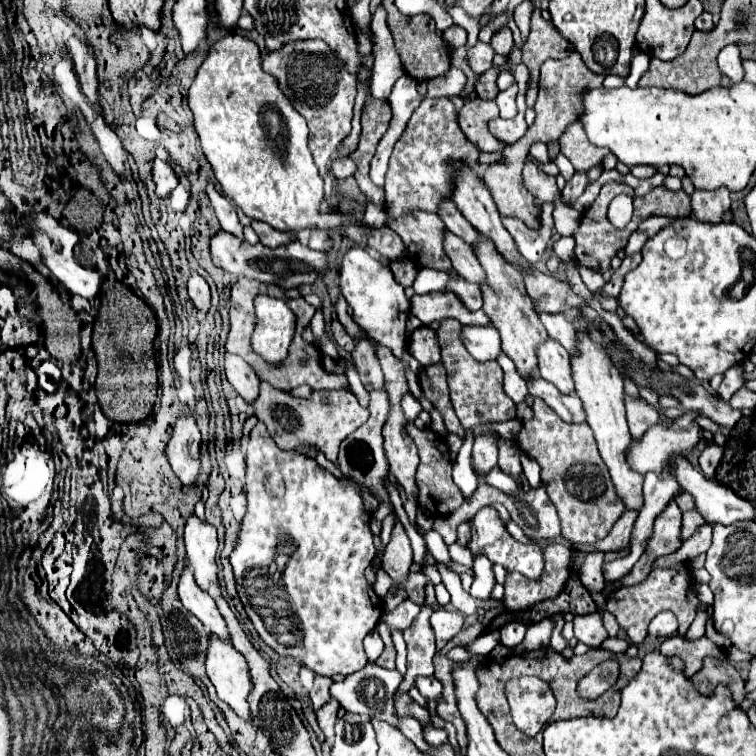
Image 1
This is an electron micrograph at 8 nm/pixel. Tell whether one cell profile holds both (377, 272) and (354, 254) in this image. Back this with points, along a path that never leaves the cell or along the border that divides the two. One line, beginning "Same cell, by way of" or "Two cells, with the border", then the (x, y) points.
Same cell, by way of (366, 265)

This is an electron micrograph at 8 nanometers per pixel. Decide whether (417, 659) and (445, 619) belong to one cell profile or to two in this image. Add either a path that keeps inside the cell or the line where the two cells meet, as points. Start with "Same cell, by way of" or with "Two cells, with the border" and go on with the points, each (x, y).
Two cells, with the border (437, 608), (437, 610), (432, 614), (432, 616), (430, 616), (430, 624), (432, 625), (432, 630), (435, 634), (435, 643), (437, 651)

